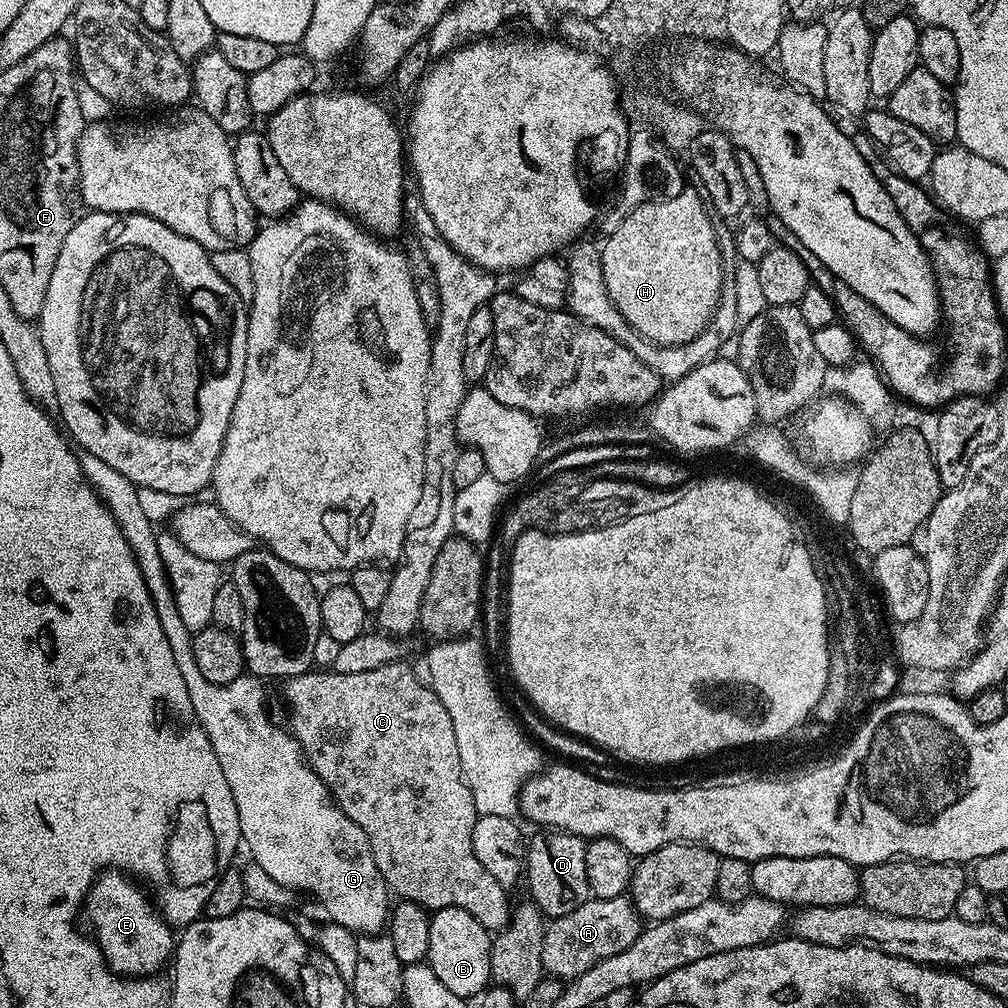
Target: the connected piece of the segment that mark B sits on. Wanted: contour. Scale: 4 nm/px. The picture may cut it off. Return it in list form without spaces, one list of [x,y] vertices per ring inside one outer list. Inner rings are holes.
[[[437,908],[431,917],[432,948],[428,952],[427,964],[452,993],[465,998],[479,996],[492,980],[490,950],[493,937],[474,914],[466,914],[461,908]]]

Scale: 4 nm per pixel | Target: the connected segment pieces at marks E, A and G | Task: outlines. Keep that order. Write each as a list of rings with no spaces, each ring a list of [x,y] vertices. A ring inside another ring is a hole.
[[[105,870],[96,877],[85,895],[82,916],[88,919],[91,935],[108,967],[121,978],[155,977],[159,973],[156,971],[173,959],[177,941],[173,925],[160,915],[149,893],[133,877],[119,870]]]
[[[627,895],[618,898],[590,898],[585,904],[578,906],[578,910],[547,921],[542,938],[542,966],[547,975],[567,982],[578,974],[586,974],[586,970],[602,962],[602,958],[610,958],[610,954],[619,954],[620,951],[626,950],[626,946],[630,946],[630,942],[638,938],[641,930],[642,917]]]
[[[81,451],[79,453],[80,469],[96,491],[104,505],[114,514],[134,558],[138,562],[138,570],[146,582],[146,590],[156,607],[158,622],[162,624],[162,634],[166,634],[166,642],[170,642],[170,650],[174,650],[174,662],[178,662],[178,671],[182,674],[182,682],[186,682],[186,694],[190,694],[190,706],[194,706],[196,720],[206,730],[206,738],[210,738],[210,746],[214,750],[214,758],[218,758],[218,766],[222,766],[222,774],[226,774],[226,783],[230,785],[230,794],[234,794],[234,806],[238,810],[240,835],[243,847],[248,847],[251,859],[282,887],[301,892],[313,892],[320,899],[322,907],[328,911],[327,919],[341,924],[355,934],[376,934],[387,925],[390,919],[388,896],[390,889],[382,878],[378,866],[374,862],[374,854],[370,850],[370,842],[362,830],[362,826],[354,823],[337,805],[328,787],[318,778],[318,774],[304,758],[300,743],[292,737],[291,731],[283,723],[275,724],[268,713],[268,704],[264,701],[264,688],[257,677],[248,674],[229,684],[206,682],[198,670],[198,662],[194,662],[192,653],[193,632],[183,625],[178,618],[178,608],[174,602],[172,585],[168,581],[167,570],[164,568],[162,544],[152,529],[152,520],[140,501],[141,493],[136,485],[126,478],[126,474],[118,474],[114,466],[102,462],[102,458],[94,458],[94,454]]]

